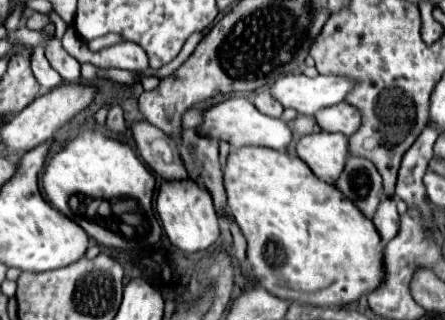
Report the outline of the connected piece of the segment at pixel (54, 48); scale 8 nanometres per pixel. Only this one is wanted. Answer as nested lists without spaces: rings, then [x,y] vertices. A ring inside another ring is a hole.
[[[55,36],[47,40],[45,56],[51,62],[51,66],[61,74],[63,80],[67,80],[67,82],[77,82],[79,80],[81,64],[61,46],[61,40],[57,40]]]

